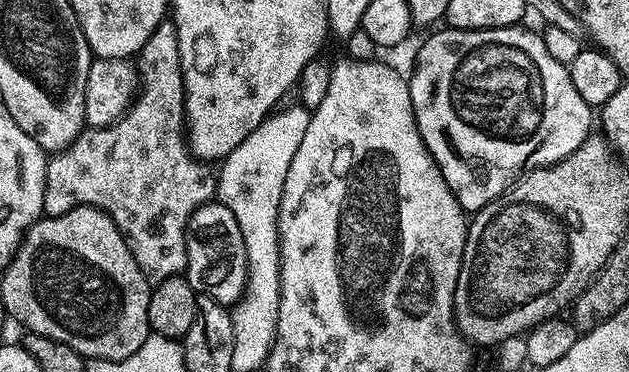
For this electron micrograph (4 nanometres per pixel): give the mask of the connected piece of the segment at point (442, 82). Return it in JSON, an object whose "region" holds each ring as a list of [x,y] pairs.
{"region":[[[441,27],[438,33],[433,33],[421,45],[421,50],[417,53],[417,66],[413,69],[413,77],[408,78],[409,94],[413,110],[417,116],[417,130],[427,147],[427,151],[435,159],[447,187],[455,195],[455,199],[460,203],[462,210],[476,211],[483,208],[487,203],[491,203],[497,197],[504,195],[506,189],[514,184],[530,167],[540,167],[543,165],[554,165],[556,161],[562,161],[571,151],[575,151],[591,135],[589,129],[595,125],[595,113],[575,91],[575,83],[571,83],[571,75],[566,66],[555,63],[551,59],[551,54],[547,47],[543,47],[543,39],[540,32],[525,29],[526,27],[510,27],[507,29],[451,29]]]}

